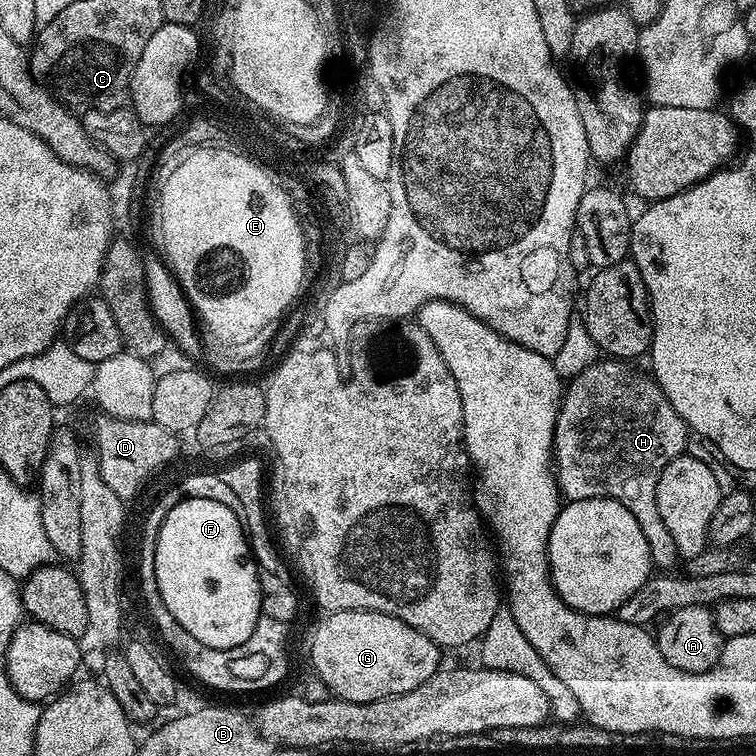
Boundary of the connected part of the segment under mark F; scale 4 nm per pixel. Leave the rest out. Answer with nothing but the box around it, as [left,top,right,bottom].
[154,498,262,646]

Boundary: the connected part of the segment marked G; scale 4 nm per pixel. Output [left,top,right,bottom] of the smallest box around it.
[312,610,442,702]

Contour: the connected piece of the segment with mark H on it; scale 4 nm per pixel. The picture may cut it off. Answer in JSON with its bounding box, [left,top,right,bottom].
[552,358,690,570]

